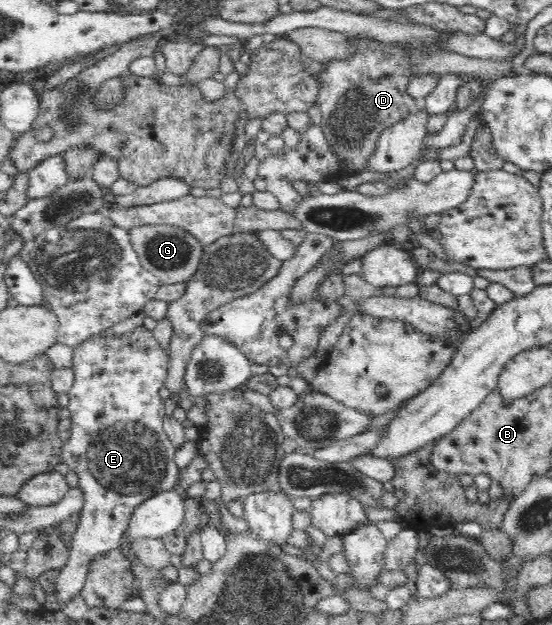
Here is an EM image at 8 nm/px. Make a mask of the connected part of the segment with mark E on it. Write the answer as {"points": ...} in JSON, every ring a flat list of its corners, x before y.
{"points":[[143,326,120,338,105,339,99,334,74,349,72,372,75,382,68,393,71,430,70,437,62,446,62,462,77,474,85,504,72,534,67,562,57,576,55,591,63,609,69,599,84,587,91,562,105,552,120,548,133,511,152,496,173,490,177,482,180,469,174,462,176,448,167,438,161,422,164,402,159,396,168,378,169,359,169,354,153,339,153,333,145,331]]}

